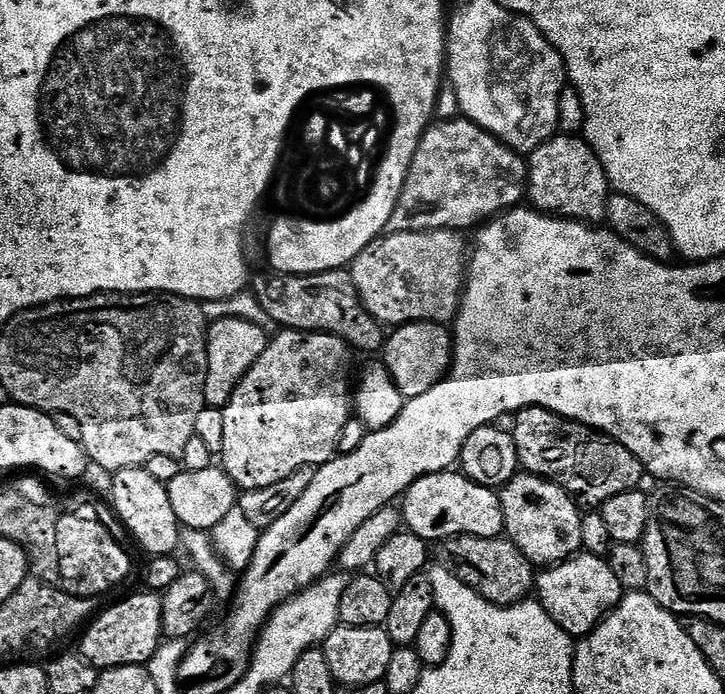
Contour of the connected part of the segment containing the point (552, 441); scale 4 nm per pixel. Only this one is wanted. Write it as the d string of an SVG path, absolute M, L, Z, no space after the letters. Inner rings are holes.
M553 412L546 418L546 430L540 432L538 442L542 442L542 456L536 452L532 452L532 444L530 444L530 452L528 448L516 448L516 453L520 460L532 460L536 462L534 466L538 468L546 468L546 482L551 482L553 478L568 478L564 491L568 493L576 488L578 494L573 494L572 499L576 501L581 511L586 512L588 508L592 510L599 509L600 505L618 494L631 492L637 489L641 478L644 478L644 471L637 459L630 454L625 447L608 437L595 433L589 428L586 432L582 432L581 425L575 424L572 420L565 420L564 417L554 414ZM540 458L546 458L546 462L542 464ZM582 466L584 466L584 480L576 478L582 476ZM578 468L578 472L576 472Z

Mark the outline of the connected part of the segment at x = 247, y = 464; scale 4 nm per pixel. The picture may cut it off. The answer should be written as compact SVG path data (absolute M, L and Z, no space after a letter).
M280 330L277 333L265 348L263 345L259 349L252 368L240 377L240 385L222 409L224 433L218 460L225 475L244 492L274 486L274 482L282 482L295 472L327 464L337 455L340 436L350 421L348 375L352 372L353 353L348 345L324 332Z

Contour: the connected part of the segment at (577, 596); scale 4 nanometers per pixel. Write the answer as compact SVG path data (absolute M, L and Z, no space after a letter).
M584 555L569 556L555 566L545 567L541 571L544 573L540 572L535 577L534 592L538 603L548 611L554 623L573 638L589 636L604 621L604 617L619 606L626 593L603 555Z

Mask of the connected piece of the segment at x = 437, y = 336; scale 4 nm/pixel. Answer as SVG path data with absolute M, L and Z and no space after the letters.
M401 324L393 332L382 349L383 367L402 396L413 400L444 379L452 363L454 336L442 324Z

